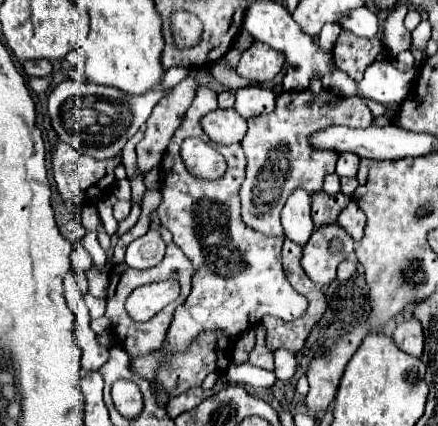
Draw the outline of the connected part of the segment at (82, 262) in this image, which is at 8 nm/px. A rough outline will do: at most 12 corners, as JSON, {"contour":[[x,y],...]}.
{"contour":[[76,246],[70,254],[71,270],[86,272],[93,266],[90,254]]}

